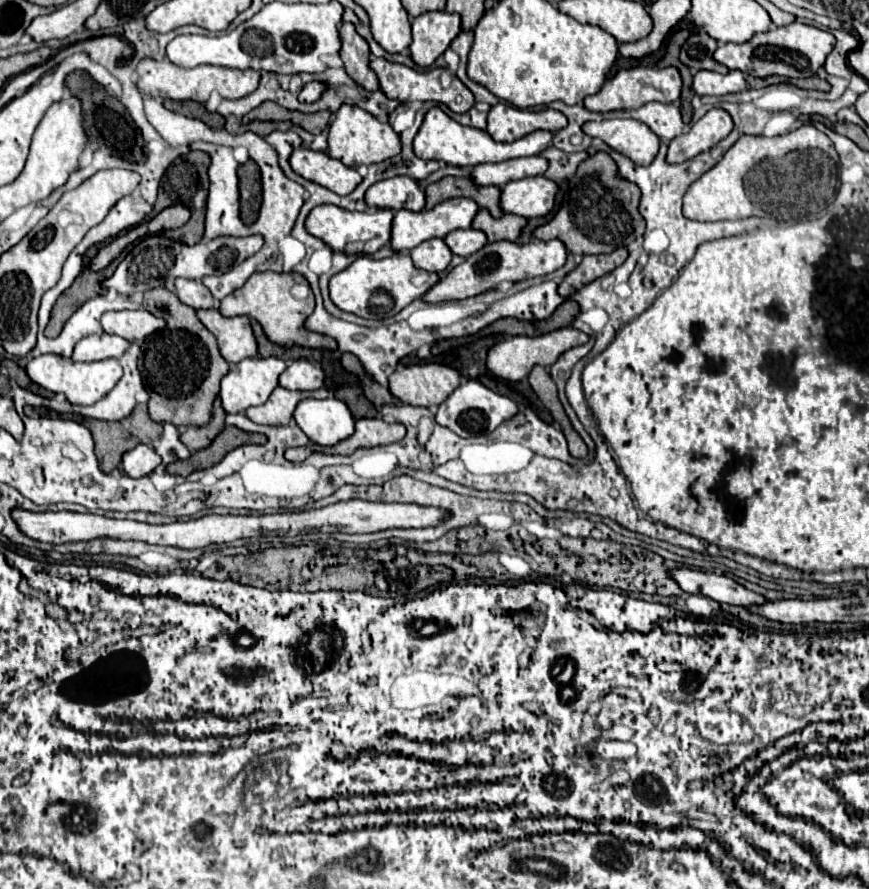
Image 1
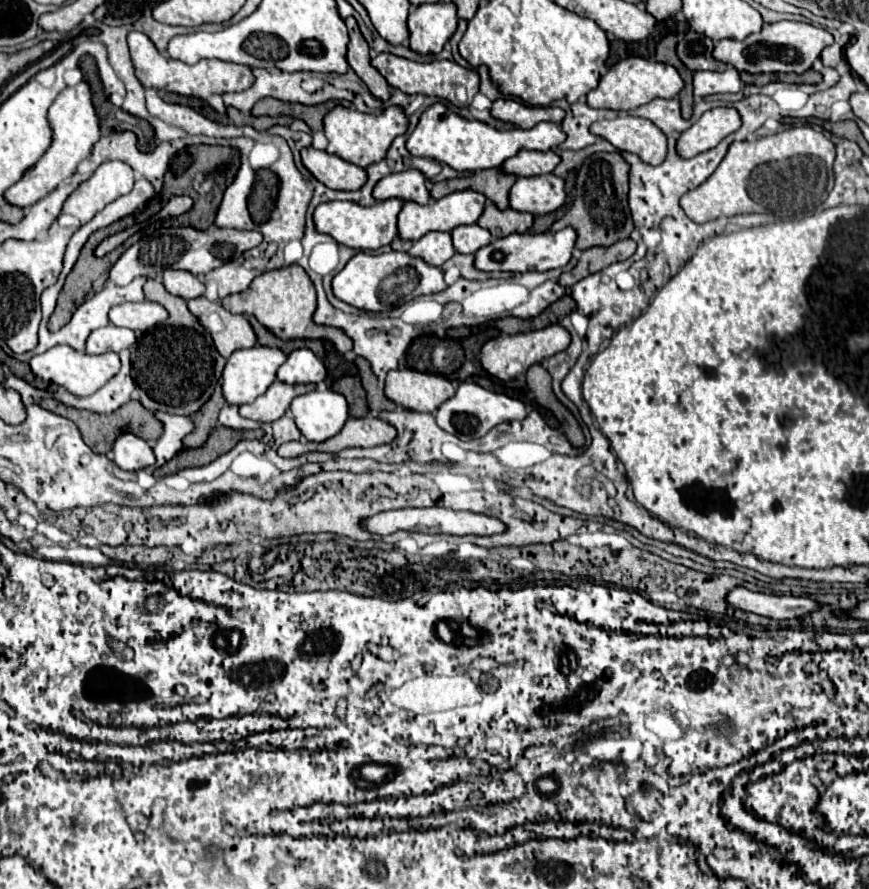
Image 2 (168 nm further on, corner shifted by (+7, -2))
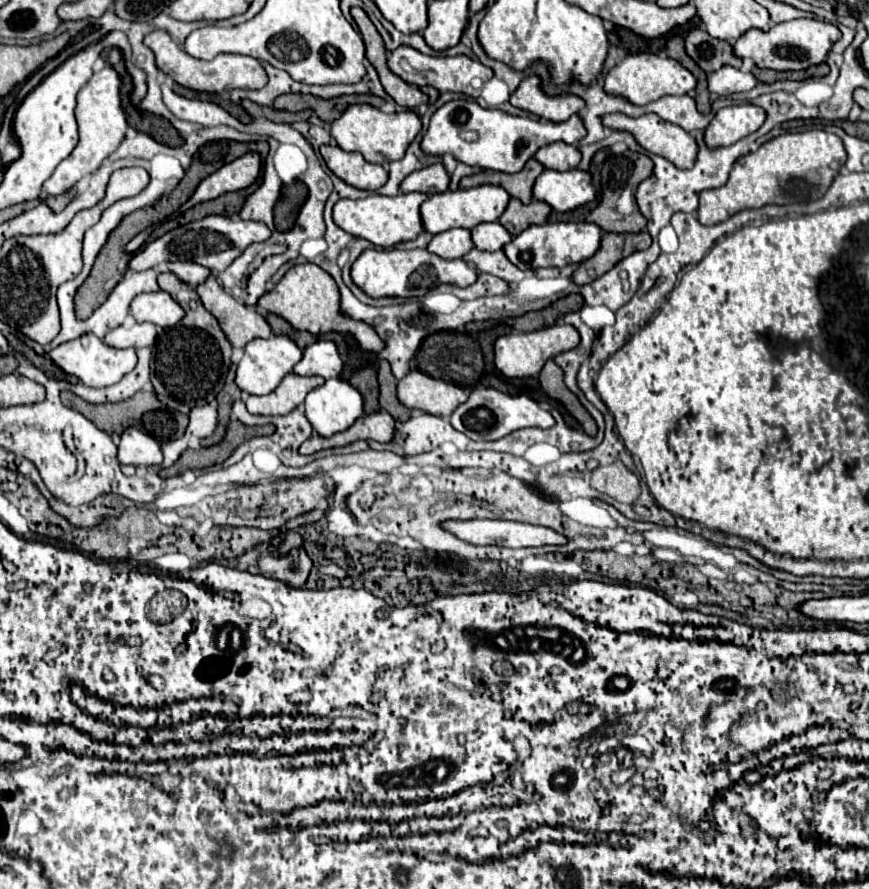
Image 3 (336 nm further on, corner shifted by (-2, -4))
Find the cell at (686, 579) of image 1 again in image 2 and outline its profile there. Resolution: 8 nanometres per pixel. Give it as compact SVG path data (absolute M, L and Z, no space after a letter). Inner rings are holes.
M742 586L734 588L728 594L728 602L734 608L740 608L744 612L754 612L760 616L768 616L774 620L792 620L792 618L804 618L814 610L820 610L820 602L808 598L808 596L776 596L776 594L762 594L752 592Z

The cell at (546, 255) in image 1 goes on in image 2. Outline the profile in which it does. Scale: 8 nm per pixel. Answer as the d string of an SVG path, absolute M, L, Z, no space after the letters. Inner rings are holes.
M564 228L560 232L542 232L542 234L510 234L506 238L492 240L488 246L476 252L476 268L478 270L504 270L504 272L546 272L552 268L562 268L570 262L574 244L576 244L576 230Z

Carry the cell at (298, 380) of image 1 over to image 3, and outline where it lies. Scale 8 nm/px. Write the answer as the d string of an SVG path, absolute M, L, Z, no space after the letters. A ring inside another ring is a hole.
M319 340L305 348L303 358L295 364L293 372L299 376L321 376L325 380L337 378L343 364L337 354L337 346L329 340Z

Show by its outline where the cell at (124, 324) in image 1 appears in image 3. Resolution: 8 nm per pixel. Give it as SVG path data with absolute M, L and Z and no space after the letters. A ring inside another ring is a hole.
M163 290L135 296L129 314L137 322L151 322L159 328L171 328L185 316L183 308Z

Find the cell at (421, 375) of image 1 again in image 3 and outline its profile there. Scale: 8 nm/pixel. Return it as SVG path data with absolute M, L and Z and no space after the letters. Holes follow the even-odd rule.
M413 370L399 380L397 396L407 408L435 416L449 416L461 402L467 400L467 394L461 386L435 380L419 370Z

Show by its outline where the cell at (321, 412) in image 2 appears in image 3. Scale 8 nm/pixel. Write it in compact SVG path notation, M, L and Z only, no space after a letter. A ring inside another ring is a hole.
M333 378L333 380L327 380L321 388L315 388L307 394L307 398L305 398L305 416L307 416L313 430L319 436L329 438L337 432L349 430L353 426L353 422L359 416L363 416L363 398L349 382Z

